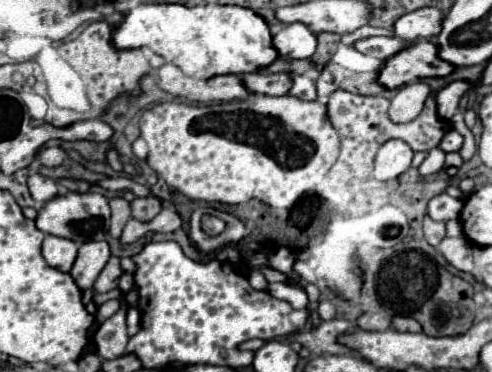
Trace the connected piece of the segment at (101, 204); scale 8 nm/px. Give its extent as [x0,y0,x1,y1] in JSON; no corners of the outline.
[34,193,110,245]

